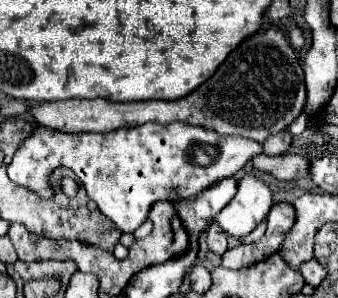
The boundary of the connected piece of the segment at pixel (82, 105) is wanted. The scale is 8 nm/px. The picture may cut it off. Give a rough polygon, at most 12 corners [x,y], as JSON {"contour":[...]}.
{"contour":[[282,30],[240,44],[180,100],[32,104],[62,132],[184,122],[264,142],[304,110]]}

